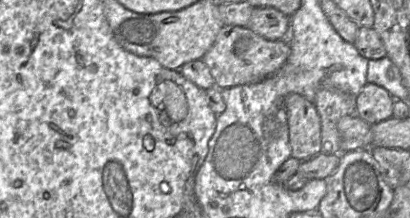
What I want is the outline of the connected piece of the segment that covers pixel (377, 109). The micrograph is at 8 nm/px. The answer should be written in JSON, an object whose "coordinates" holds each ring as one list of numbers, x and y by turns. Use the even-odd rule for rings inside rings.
{"coordinates":[[367,83,356,97,356,115,369,125,393,117,394,98,381,86]]}

